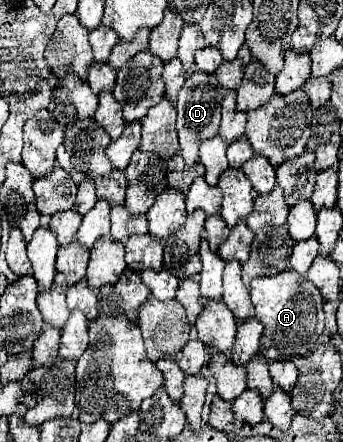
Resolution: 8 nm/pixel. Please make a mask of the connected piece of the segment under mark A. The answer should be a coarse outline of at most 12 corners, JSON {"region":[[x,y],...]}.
{"region":[[289,269],[251,281],[259,349],[291,361],[317,347],[323,297]]}

